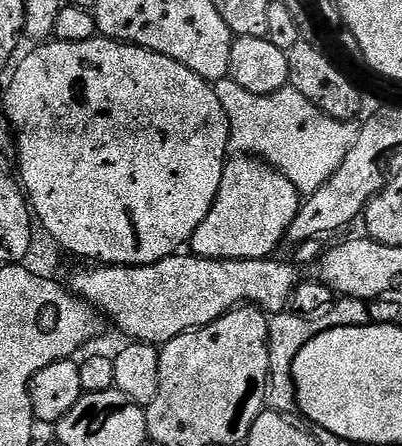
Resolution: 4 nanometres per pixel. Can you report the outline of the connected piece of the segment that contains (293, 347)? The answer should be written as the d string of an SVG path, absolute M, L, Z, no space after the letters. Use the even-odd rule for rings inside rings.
M341 297L334 300L333 304L320 315L298 316L289 311L282 311L269 321L269 386L265 392L265 404L272 412L282 413L287 418L292 418L298 412L297 392L295 383L291 380L295 355L315 335L336 325L368 325L370 324L369 305L354 297Z

